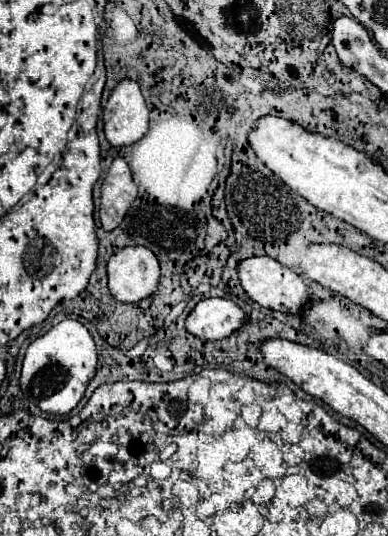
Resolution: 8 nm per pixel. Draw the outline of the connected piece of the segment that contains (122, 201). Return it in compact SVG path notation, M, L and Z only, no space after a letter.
M115 157L101 185L101 209L99 219L105 231L113 231L127 215L131 203L137 197L137 185L131 177L125 159Z

